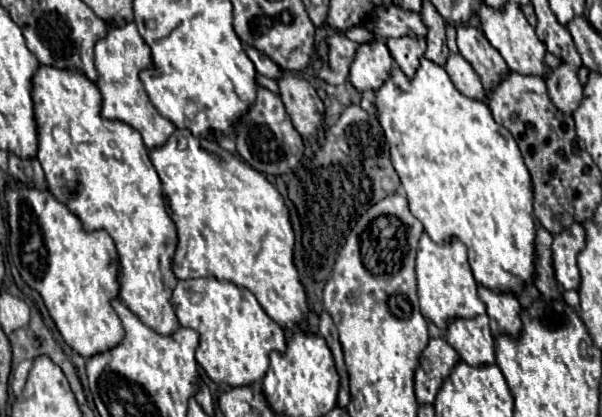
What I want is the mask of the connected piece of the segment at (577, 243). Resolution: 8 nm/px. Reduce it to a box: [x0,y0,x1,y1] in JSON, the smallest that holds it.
[552,224,586,290]

